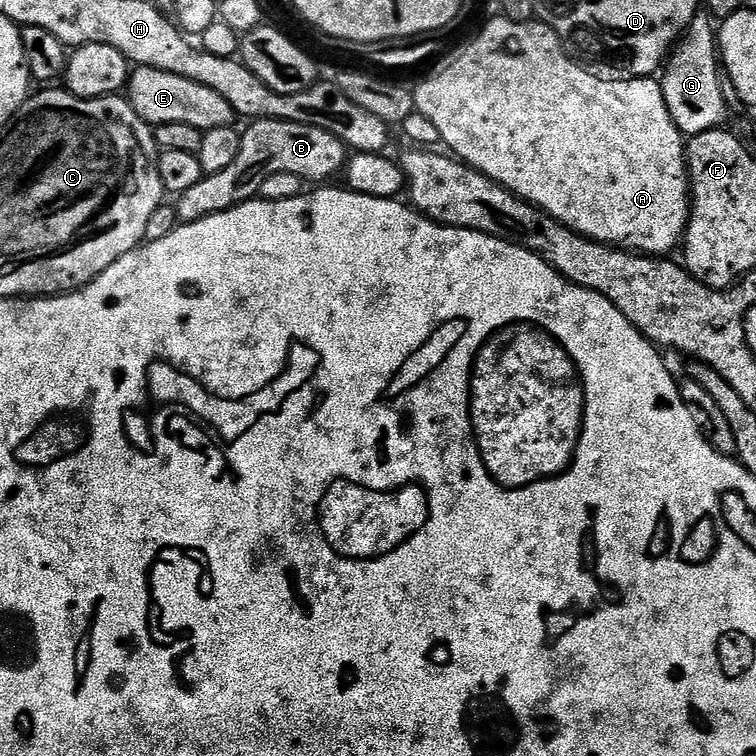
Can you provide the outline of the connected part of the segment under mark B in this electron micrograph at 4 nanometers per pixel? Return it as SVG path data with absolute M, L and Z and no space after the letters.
M254 120L251 121L247 125L248 129L243 129L242 135L240 137L240 145L238 146L238 154L234 157L234 162L230 162L230 166L226 166L226 170L218 170L217 172L210 172L204 175L195 186L190 186L190 190L186 190L181 194L181 196L175 197L174 207L176 210L176 218L180 224L193 224L194 222L198 222L202 218L206 218L207 216L213 216L214 214L218 214L219 212L225 212L226 210L230 210L231 208L237 208L239 204L244 203L246 200L253 199L259 193L260 187L262 186L262 182L266 182L266 178L270 178L270 174L294 174L302 181L311 182L311 180L320 180L316 182L328 182L331 176L338 177L345 171L345 165L349 161L350 157L350 149L347 144L342 143L338 137L334 134L330 134L326 130L322 130L318 126L302 126L298 122L286 122L285 120Z

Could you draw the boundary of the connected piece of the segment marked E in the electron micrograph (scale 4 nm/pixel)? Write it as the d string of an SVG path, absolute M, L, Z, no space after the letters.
M133 67L126 85L126 99L138 114L138 118L142 118L148 126L182 122L205 133L215 128L229 127L234 120L230 102L226 102L222 94L210 90L210 86L202 86L202 82L190 82L190 78L182 78L166 70Z

